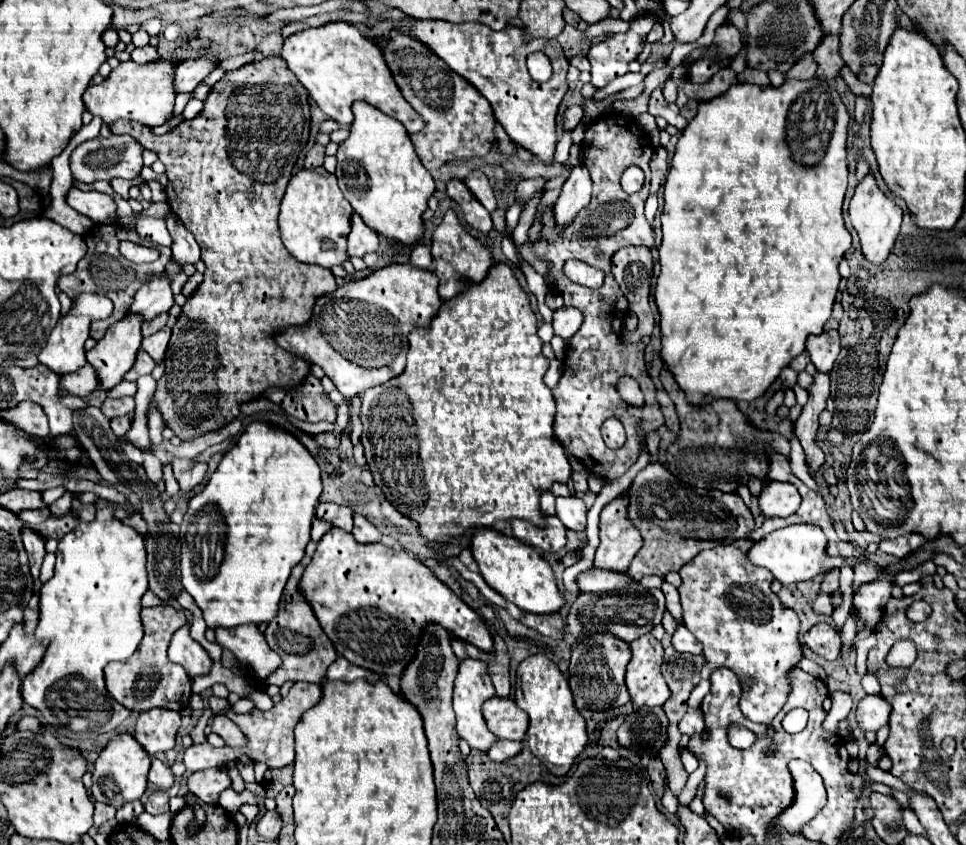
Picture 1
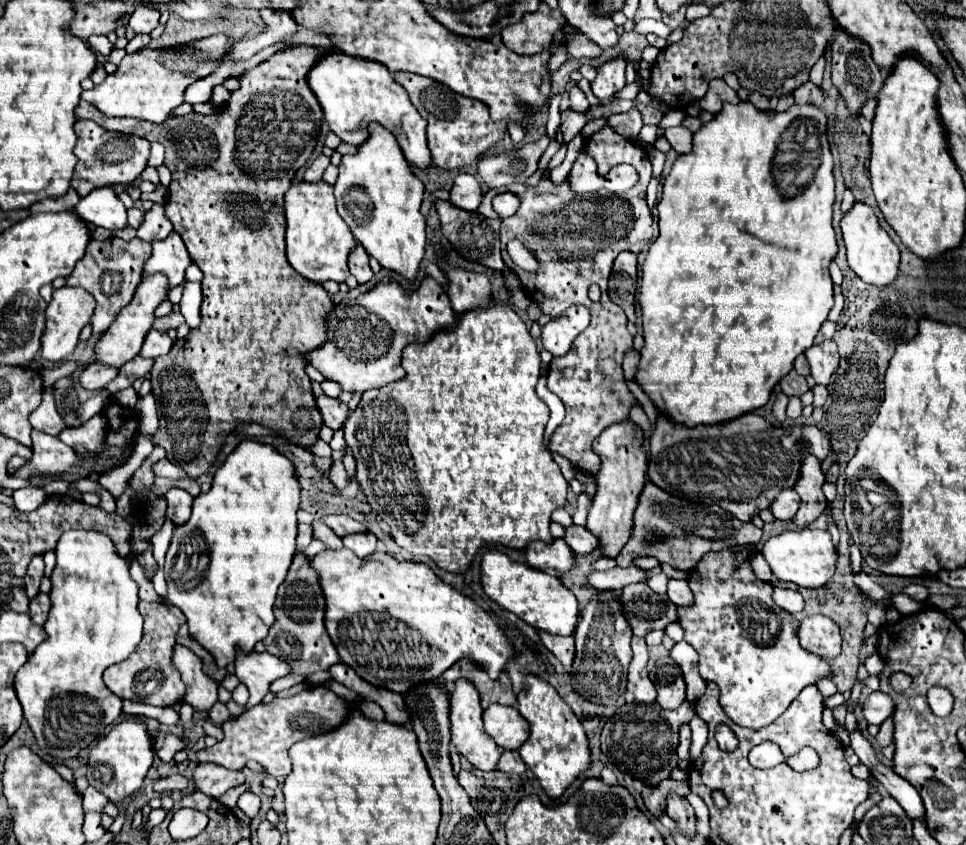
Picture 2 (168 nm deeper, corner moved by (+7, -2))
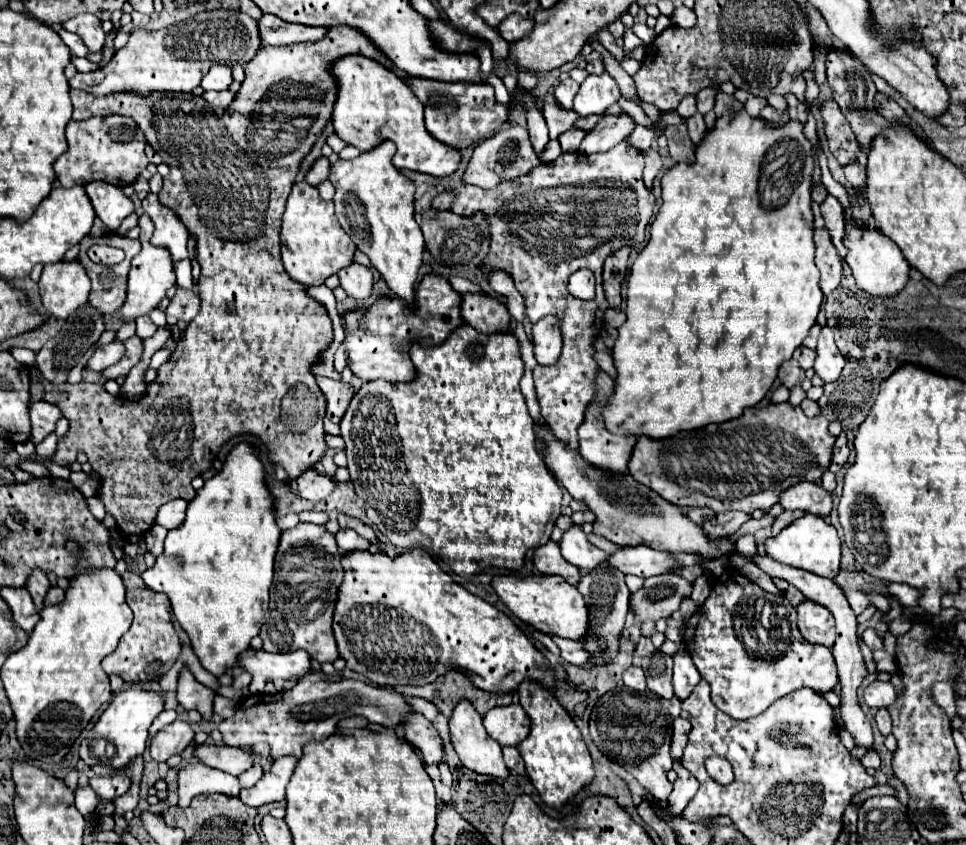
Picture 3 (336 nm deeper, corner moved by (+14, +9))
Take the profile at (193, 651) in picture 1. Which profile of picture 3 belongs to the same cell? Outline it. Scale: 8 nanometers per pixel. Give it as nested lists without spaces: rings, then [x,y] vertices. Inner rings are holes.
[[[184,668],[180,672],[180,680],[178,680],[178,702],[186,708],[186,710],[198,710],[202,714],[204,720],[212,720],[214,708],[214,692],[206,686],[202,686],[200,682],[196,682],[196,678]]]

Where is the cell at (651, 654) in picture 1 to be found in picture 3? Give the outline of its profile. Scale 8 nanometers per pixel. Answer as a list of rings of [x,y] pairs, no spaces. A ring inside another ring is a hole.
[[[630,666],[630,668],[624,672],[622,682],[624,682],[628,688],[632,688],[634,692],[646,690],[646,678],[644,678],[644,672],[642,672],[642,668],[638,668],[638,666]]]

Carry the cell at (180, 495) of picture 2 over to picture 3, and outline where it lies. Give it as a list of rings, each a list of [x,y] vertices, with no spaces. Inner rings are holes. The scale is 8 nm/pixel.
[[[178,498],[178,500],[170,500],[158,510],[156,524],[164,526],[166,530],[176,530],[178,526],[182,526],[184,518],[186,518],[186,502]]]

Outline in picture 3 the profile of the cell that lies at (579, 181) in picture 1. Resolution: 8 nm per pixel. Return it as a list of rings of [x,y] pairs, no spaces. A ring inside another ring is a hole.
[[[626,112],[620,116],[602,118],[596,124],[596,128],[584,136],[580,152],[584,152],[584,154],[608,152],[610,148],[618,146],[620,142],[628,142],[634,128],[636,128],[636,122]]]

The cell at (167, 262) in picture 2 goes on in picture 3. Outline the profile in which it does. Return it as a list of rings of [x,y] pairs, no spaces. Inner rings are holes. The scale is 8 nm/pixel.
[[[152,192],[142,200],[142,208],[154,222],[154,234],[152,234],[150,242],[154,246],[168,248],[174,262],[188,258],[188,250],[186,250],[188,230],[182,224],[182,220],[178,218],[178,214],[170,208],[162,206],[158,202],[158,196]]]

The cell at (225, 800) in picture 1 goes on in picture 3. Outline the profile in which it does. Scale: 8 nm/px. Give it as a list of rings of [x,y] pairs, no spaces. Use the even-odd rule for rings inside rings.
[[[284,756],[280,760],[276,760],[272,764],[272,768],[260,778],[258,784],[254,784],[252,788],[242,788],[240,792],[240,800],[246,806],[264,806],[264,804],[272,804],[272,802],[282,802],[286,798],[286,784],[296,768],[296,762],[292,756]]]

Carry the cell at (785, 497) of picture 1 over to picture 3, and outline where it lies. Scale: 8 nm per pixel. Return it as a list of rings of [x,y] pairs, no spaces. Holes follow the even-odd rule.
[[[800,482],[780,494],[780,504],[784,510],[804,510],[826,518],[832,510],[832,496],[820,484]]]

